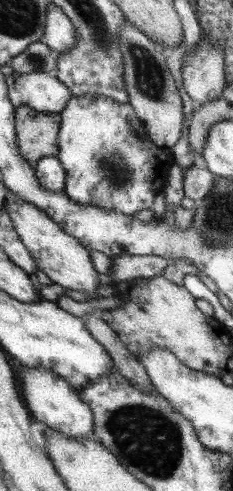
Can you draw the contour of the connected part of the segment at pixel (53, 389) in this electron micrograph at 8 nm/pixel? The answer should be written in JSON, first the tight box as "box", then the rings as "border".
{"box":[17,365,94,438],"border":[[[17,365],[17,368],[19,368],[19,381],[23,381],[23,400],[26,400],[27,408],[33,418],[70,437],[83,438],[93,434],[94,413],[90,405],[81,399],[78,389],[73,390],[69,382],[57,373],[45,370],[46,368],[29,368],[23,365]]]}

